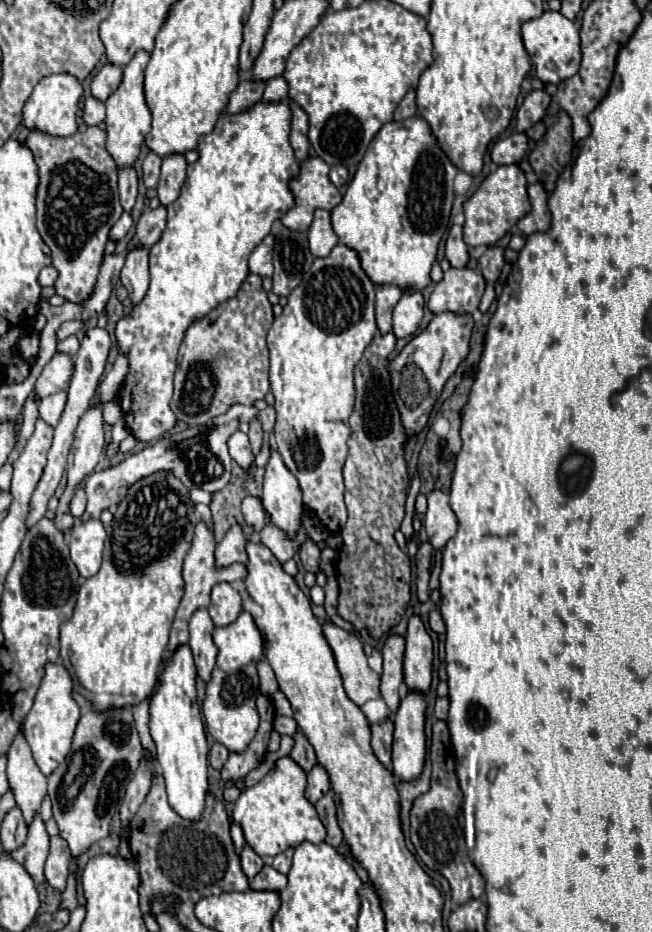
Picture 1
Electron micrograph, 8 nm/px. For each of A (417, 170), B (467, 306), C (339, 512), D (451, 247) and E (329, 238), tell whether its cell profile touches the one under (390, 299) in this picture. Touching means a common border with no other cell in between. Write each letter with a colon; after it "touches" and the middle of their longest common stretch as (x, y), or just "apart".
A: touches (390, 284)
B: apart
C: touches (374, 309)
D: apart
E: apart

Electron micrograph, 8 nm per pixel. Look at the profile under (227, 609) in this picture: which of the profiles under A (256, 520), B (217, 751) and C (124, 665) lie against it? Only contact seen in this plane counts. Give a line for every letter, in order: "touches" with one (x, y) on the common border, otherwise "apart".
A: apart
B: apart
C: apart

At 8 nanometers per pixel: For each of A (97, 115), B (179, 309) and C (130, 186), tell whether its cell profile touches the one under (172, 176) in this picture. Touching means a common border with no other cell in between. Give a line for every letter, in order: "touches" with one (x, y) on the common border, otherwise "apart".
A: apart
B: touches (181, 186)
C: apart

